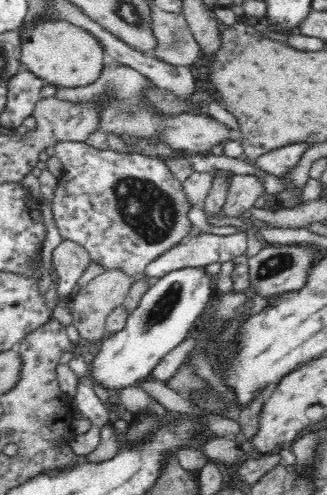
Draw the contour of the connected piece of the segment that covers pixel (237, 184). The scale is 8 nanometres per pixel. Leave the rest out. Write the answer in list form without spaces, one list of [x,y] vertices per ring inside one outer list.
[[[231,174],[229,181],[222,218],[238,217],[244,214],[253,207],[257,198],[266,193],[262,176],[256,176],[256,174]]]

